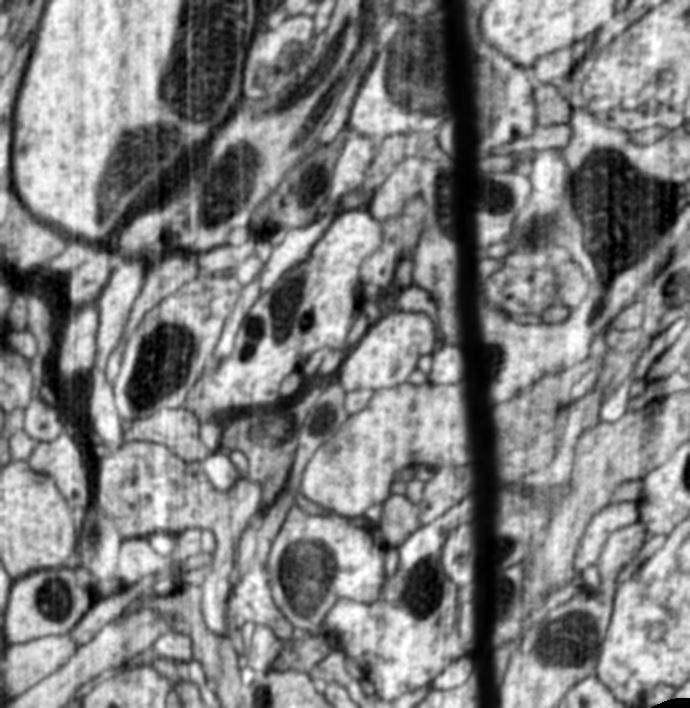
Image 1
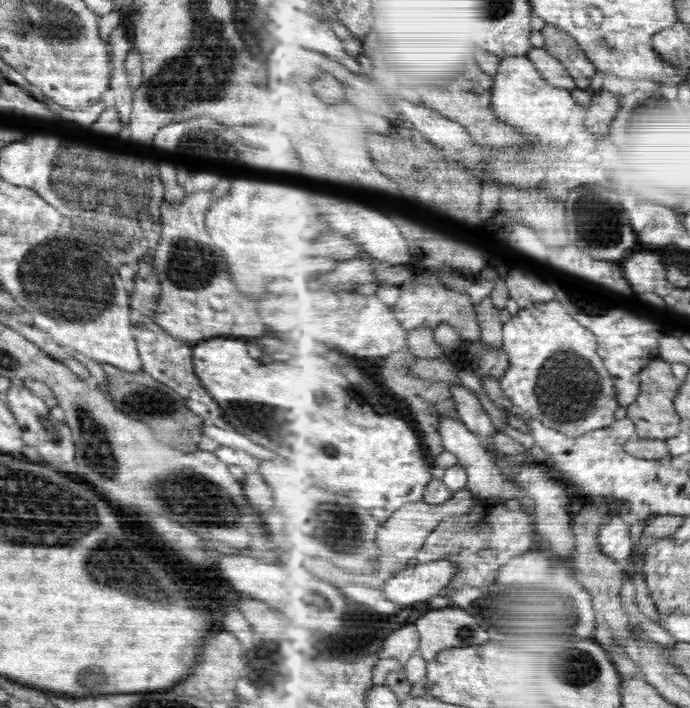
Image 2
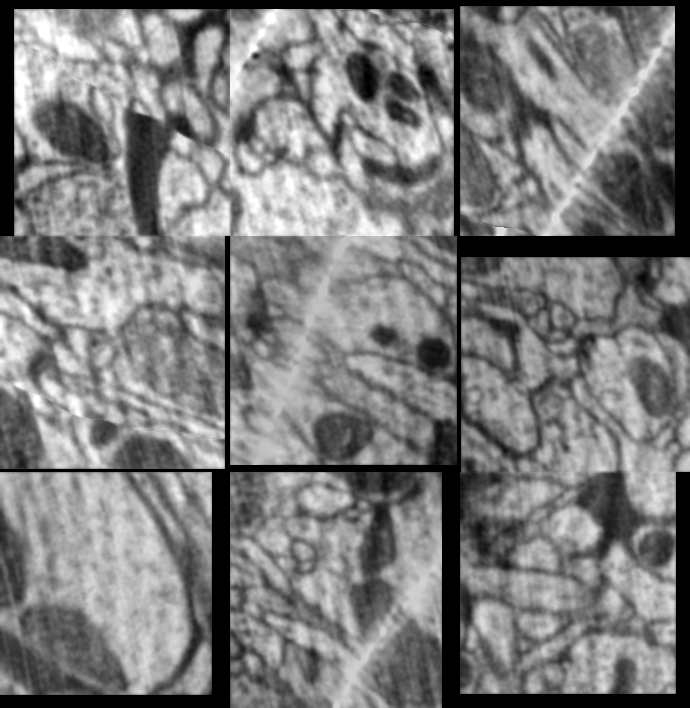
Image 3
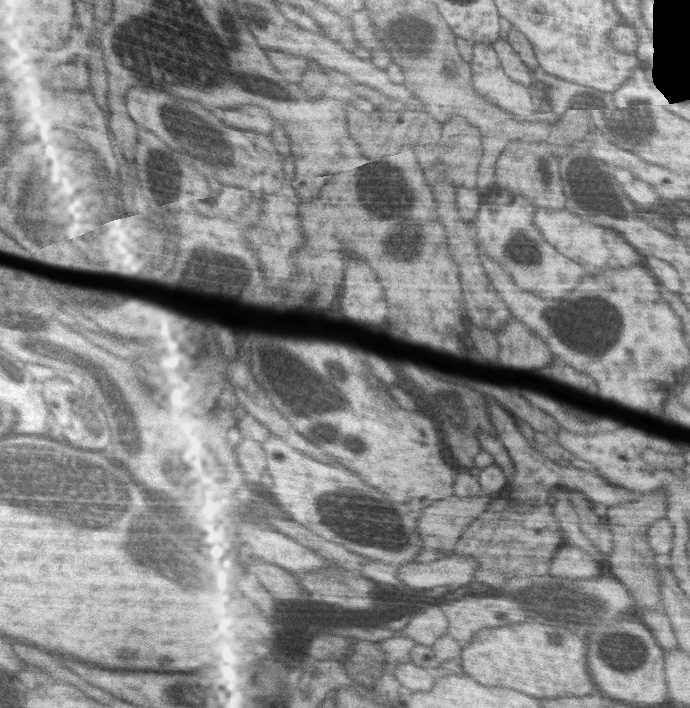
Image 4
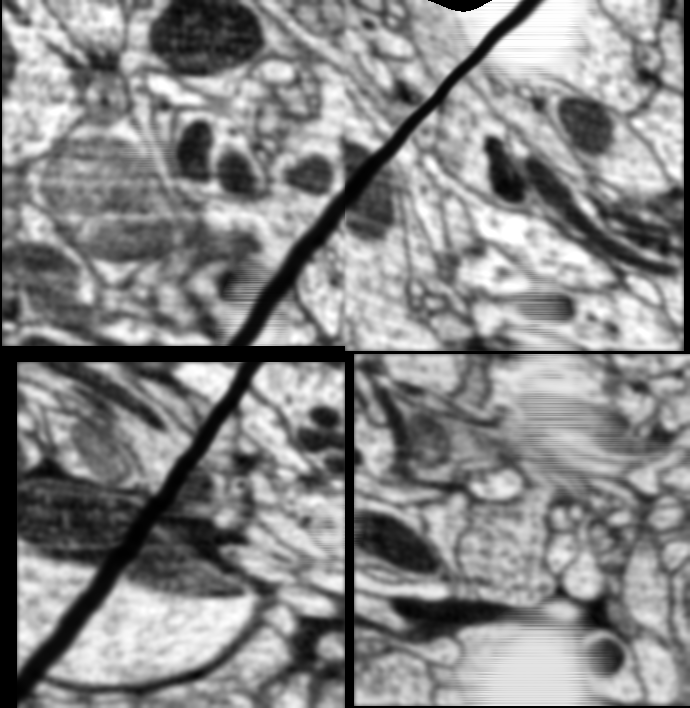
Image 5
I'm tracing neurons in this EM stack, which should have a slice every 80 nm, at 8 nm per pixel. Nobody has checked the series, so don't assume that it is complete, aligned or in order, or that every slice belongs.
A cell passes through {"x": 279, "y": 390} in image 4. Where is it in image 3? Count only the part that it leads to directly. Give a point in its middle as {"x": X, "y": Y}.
{"x": 383, "y": 97}

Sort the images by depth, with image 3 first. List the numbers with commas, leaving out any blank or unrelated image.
3, 5, 1, 4, 2

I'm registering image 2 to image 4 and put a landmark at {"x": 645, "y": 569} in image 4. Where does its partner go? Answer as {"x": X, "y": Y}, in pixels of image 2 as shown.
{"x": 605, "y": 577}

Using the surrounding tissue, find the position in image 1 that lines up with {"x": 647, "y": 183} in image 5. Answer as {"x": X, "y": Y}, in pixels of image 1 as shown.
{"x": 511, "y": 696}

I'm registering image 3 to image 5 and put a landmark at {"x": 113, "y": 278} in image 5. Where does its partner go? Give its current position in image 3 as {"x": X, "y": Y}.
{"x": 501, "y": 159}

